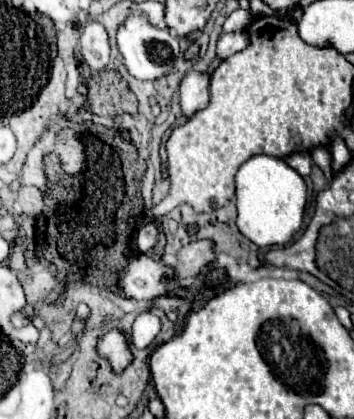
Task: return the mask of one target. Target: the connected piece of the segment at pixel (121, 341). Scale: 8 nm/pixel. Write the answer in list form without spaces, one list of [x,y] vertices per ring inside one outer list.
[[[118,328],[110,330],[108,334],[104,334],[98,340],[98,352],[100,352],[100,356],[104,356],[104,358],[110,360],[114,372],[124,370],[126,364],[132,362],[132,352],[128,350],[126,336]]]

